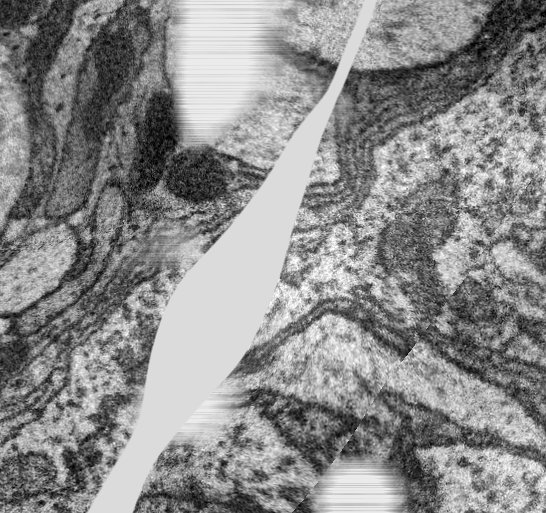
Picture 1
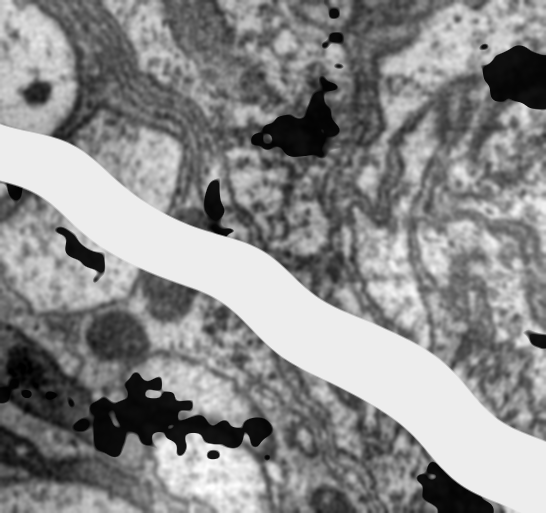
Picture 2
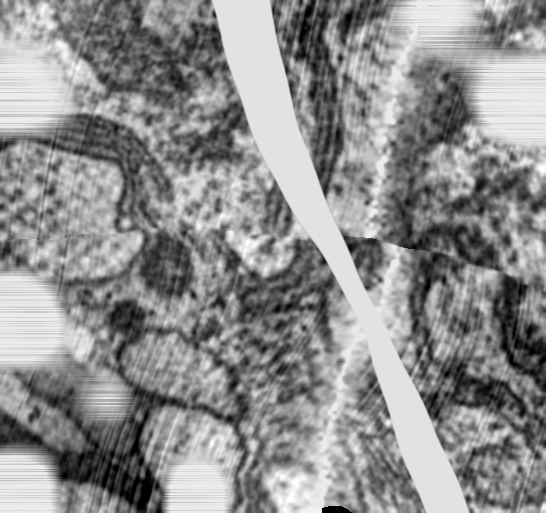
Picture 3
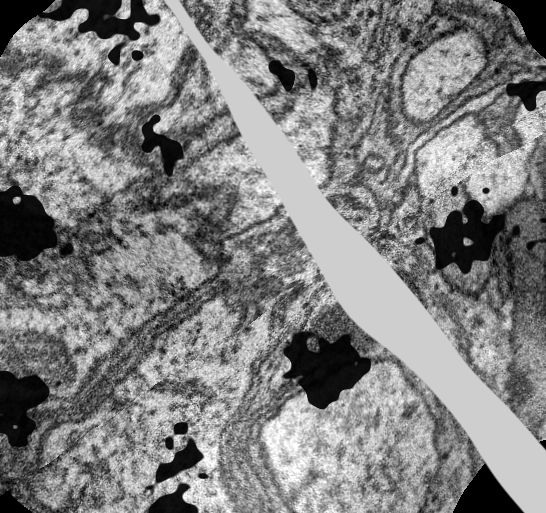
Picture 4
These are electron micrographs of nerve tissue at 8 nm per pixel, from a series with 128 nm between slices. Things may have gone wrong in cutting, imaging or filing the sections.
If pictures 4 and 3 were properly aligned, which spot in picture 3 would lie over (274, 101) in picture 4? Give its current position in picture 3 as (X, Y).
(427, 353)

